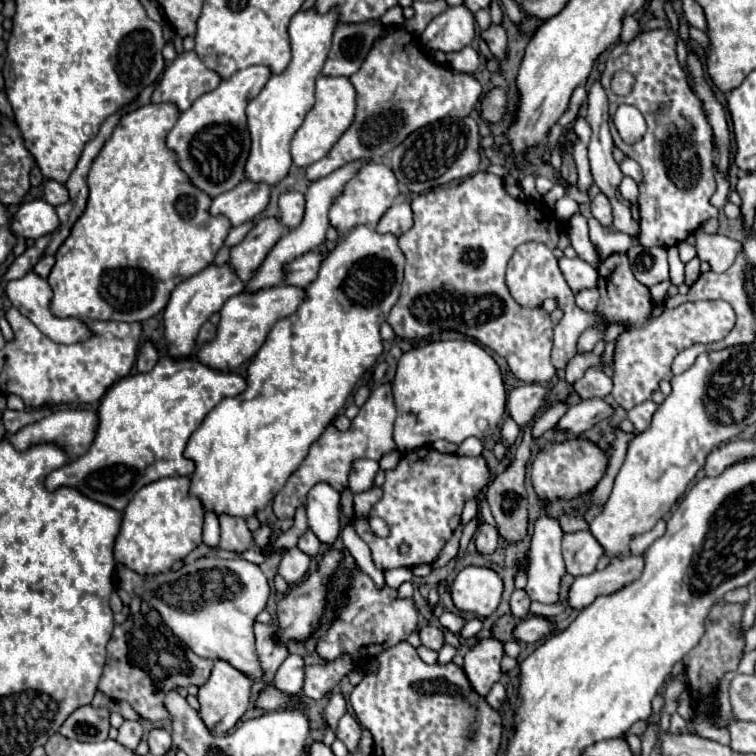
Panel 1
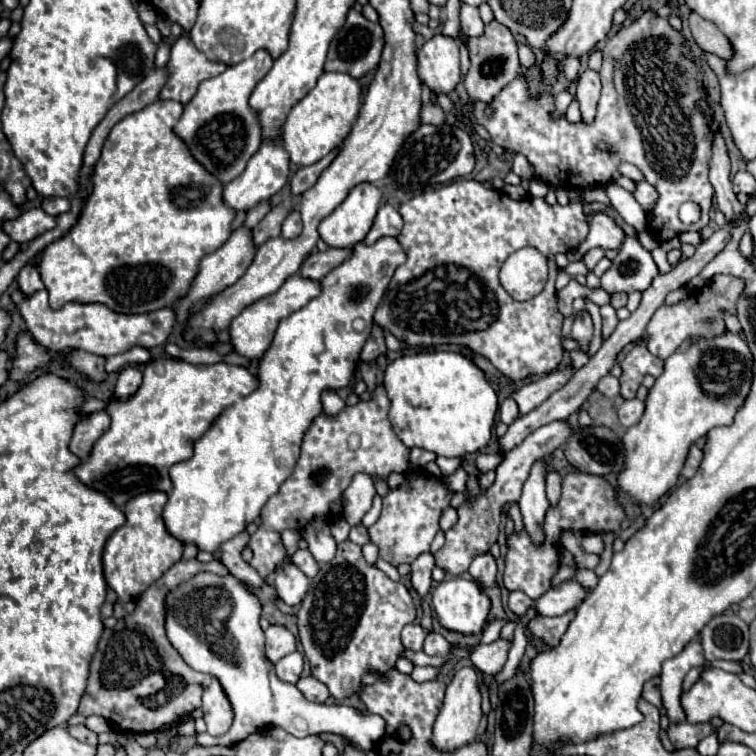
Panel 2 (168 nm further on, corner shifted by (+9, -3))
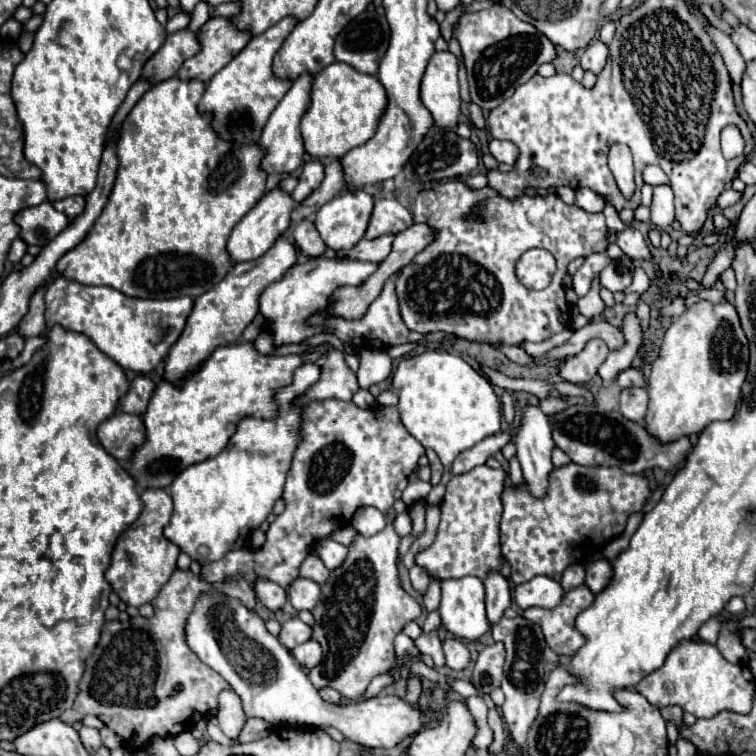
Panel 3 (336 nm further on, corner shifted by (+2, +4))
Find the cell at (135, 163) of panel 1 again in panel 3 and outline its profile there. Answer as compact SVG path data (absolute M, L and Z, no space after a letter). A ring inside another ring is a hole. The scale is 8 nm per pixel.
M173 76L173 80L163 80L161 84L155 84L149 92L145 92L139 102L135 104L135 108L129 112L129 116L125 118L123 126L121 126L121 140L117 146L117 154L119 154L119 172L117 172L117 180L113 186L113 192L109 196L107 206L103 208L103 214L99 216L99 220L95 222L95 226L91 228L91 232L85 236L83 242L79 242L73 250L69 250L65 256L59 258L57 262L57 272L63 274L69 280L77 280L81 284L93 284L93 286L111 286L127 296L135 296L135 298L175 298L175 296L201 296L205 294L209 288L213 288L213 284L219 284L229 268L233 268L233 262L229 258L227 252L227 240L229 234L233 230L233 226L261 200L261 196L265 194L265 182L267 176L265 172L261 172L261 156L265 156L265 148L261 148L261 144L233 144L231 140L221 140L221 136L217 136L217 132L213 132L211 128L211 114L203 114L197 109L197 104L201 99L206 84L197 80L181 80L179 76Z

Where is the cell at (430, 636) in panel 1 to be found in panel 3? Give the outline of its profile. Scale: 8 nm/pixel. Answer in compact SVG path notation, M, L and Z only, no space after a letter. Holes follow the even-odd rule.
M451 638L443 642L443 650L445 650L445 658L447 658L447 666L451 670L465 670L471 662L471 654L465 642L461 642L459 638Z

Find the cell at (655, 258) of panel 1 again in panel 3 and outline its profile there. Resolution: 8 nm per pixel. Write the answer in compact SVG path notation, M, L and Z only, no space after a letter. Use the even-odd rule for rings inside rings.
M621 256L619 260L613 260L599 274L599 284L601 284L601 288L619 292L631 284L631 278L633 278L633 260L629 256Z

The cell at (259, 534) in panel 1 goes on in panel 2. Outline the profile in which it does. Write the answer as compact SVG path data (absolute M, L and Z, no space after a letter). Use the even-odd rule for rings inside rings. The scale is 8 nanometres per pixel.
M378 385L372 391L370 401L360 401L354 407L344 407L338 417L318 415L302 441L302 451L298 463L294 467L294 475L290 475L280 491L268 499L262 507L262 525L256 533L250 535L250 549L254 553L252 567L262 575L270 575L278 565L282 565L286 551L280 539L282 529L302 529L312 517L320 517L324 521L340 519L342 515L342 491L348 487L354 473L368 473L372 479L386 479L390 473L404 473L408 469L408 453L402 441L396 437L388 423L390 399L386 389ZM358 435L358 449L348 447L348 439Z

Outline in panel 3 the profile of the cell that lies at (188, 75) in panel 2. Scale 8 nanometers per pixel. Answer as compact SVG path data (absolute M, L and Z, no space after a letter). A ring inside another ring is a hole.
M209 18L199 30L201 52L185 60L177 70L181 80L199 78L209 82L223 66L227 66L251 40L251 32L239 30L231 18Z

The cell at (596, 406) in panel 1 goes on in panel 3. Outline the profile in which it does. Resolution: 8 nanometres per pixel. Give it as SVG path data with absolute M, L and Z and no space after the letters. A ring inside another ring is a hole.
M475 466L467 474L453 476L447 482L445 496L439 504L441 522L437 526L435 542L415 554L415 564L421 566L431 578L463 578L477 576L485 580L489 572L501 570L499 548L499 522L501 522L501 492L505 488L505 472L489 466Z

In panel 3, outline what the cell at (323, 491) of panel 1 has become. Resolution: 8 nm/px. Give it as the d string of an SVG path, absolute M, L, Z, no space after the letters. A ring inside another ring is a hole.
M319 542L317 544L317 556L323 560L323 564L329 570L333 570L333 568L339 568L345 562L347 548L339 542Z

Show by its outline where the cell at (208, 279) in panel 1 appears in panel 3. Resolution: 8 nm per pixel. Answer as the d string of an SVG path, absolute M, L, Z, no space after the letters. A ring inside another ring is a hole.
M279 186L273 188L271 192L267 192L243 218L241 222L233 228L231 238L227 242L227 250L231 254L233 262L241 262L241 260L255 260L259 256L263 256L273 244L275 240L289 228L291 224L291 212L293 212L293 198L281 190Z

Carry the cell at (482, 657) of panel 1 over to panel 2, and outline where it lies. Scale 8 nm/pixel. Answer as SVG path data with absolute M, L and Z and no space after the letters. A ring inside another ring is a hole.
M462 667L454 673L452 681L446 687L446 699L444 699L440 715L436 717L436 723L434 723L434 735L432 735L434 747L440 751L454 751L454 749L474 741L480 717L482 717L482 709L480 709L480 687L478 687L476 669Z

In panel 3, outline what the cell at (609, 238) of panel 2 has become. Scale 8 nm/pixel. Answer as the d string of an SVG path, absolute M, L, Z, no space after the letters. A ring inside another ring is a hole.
M627 226L623 232L619 232L617 246L631 260L653 260L653 256L651 256L651 252L647 248L647 242L645 242L643 234L637 228L633 228L633 226Z

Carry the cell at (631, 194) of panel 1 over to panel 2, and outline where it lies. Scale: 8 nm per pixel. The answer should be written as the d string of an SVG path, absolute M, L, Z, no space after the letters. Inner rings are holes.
M610 183L606 187L606 193L610 197L610 203L612 207L618 211L618 215L628 223L632 225L636 231L644 231L646 229L646 213L642 209L642 205L634 199L634 195L626 189L622 189L620 185L614 185Z

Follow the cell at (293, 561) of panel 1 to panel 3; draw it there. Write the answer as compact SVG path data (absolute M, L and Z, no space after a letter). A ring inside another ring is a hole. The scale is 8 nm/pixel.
M297 578L289 586L289 600L297 612L301 612L301 610L313 612L319 598L321 598L321 590L319 590L319 584L315 584L313 580Z

